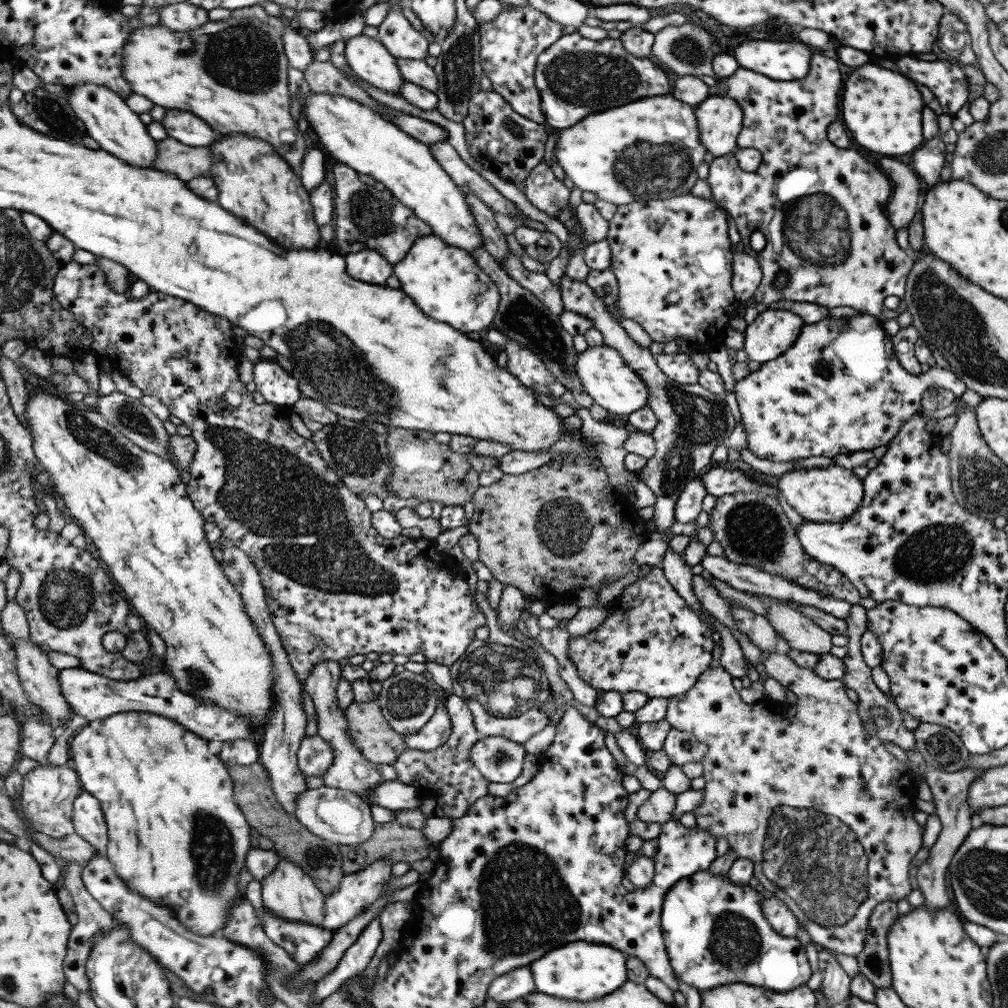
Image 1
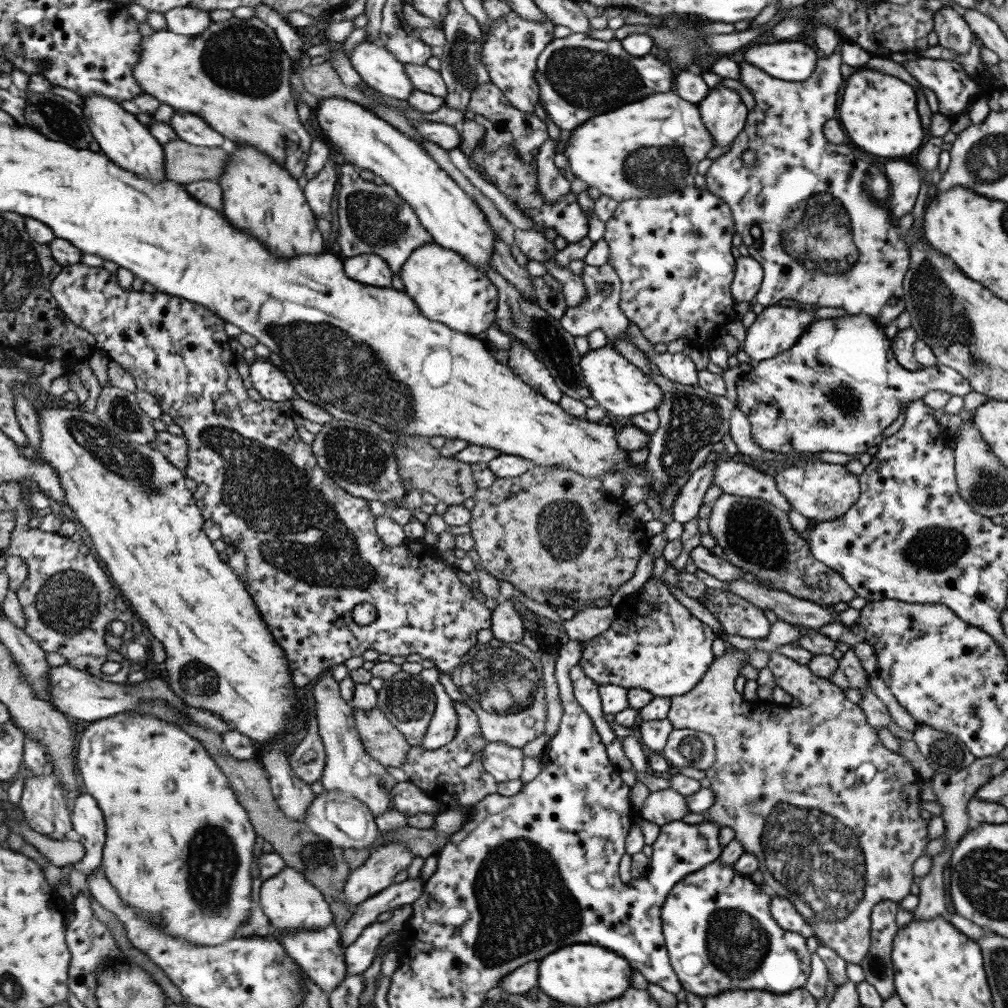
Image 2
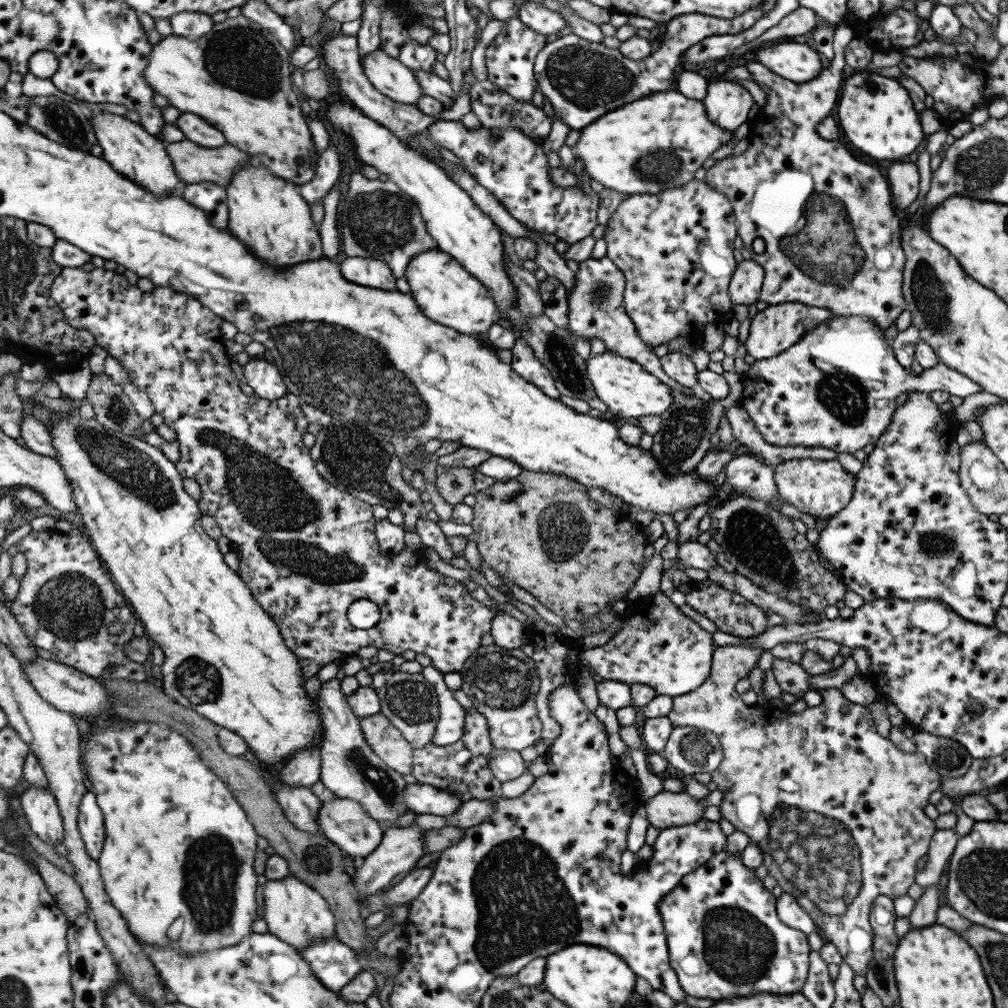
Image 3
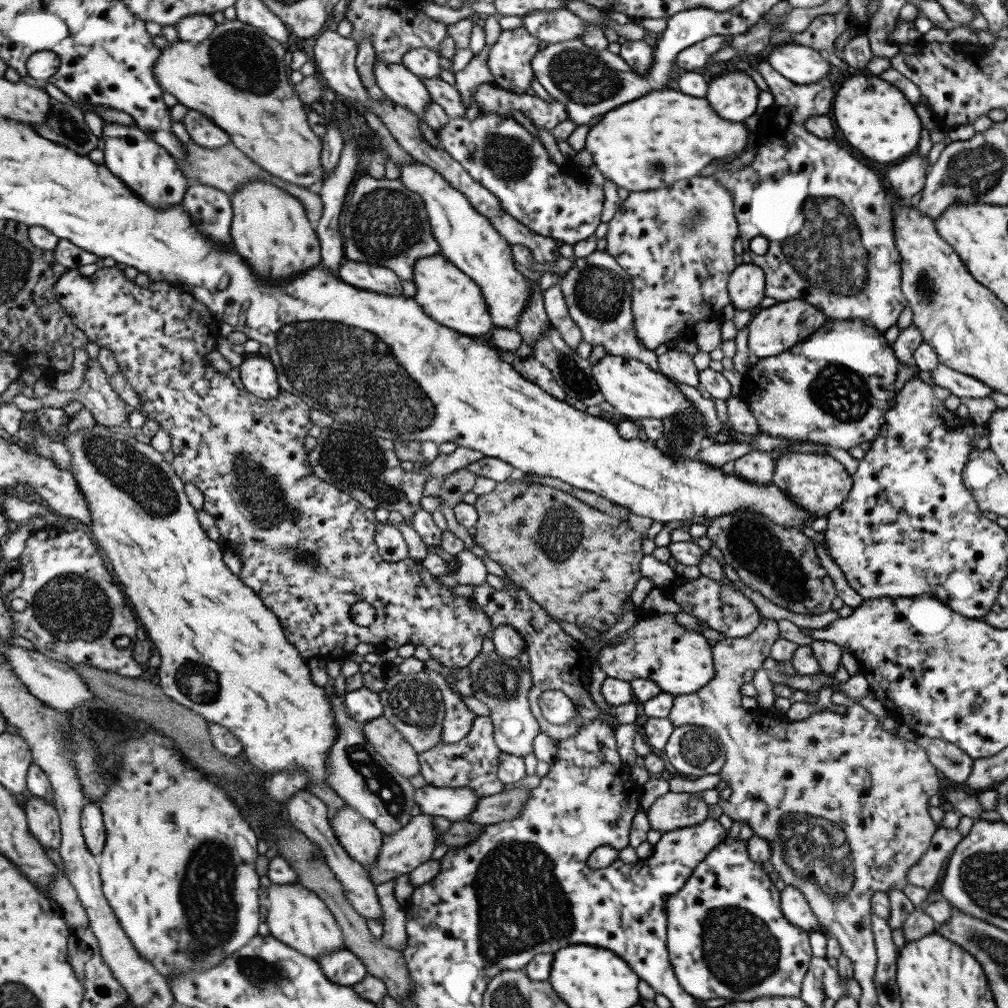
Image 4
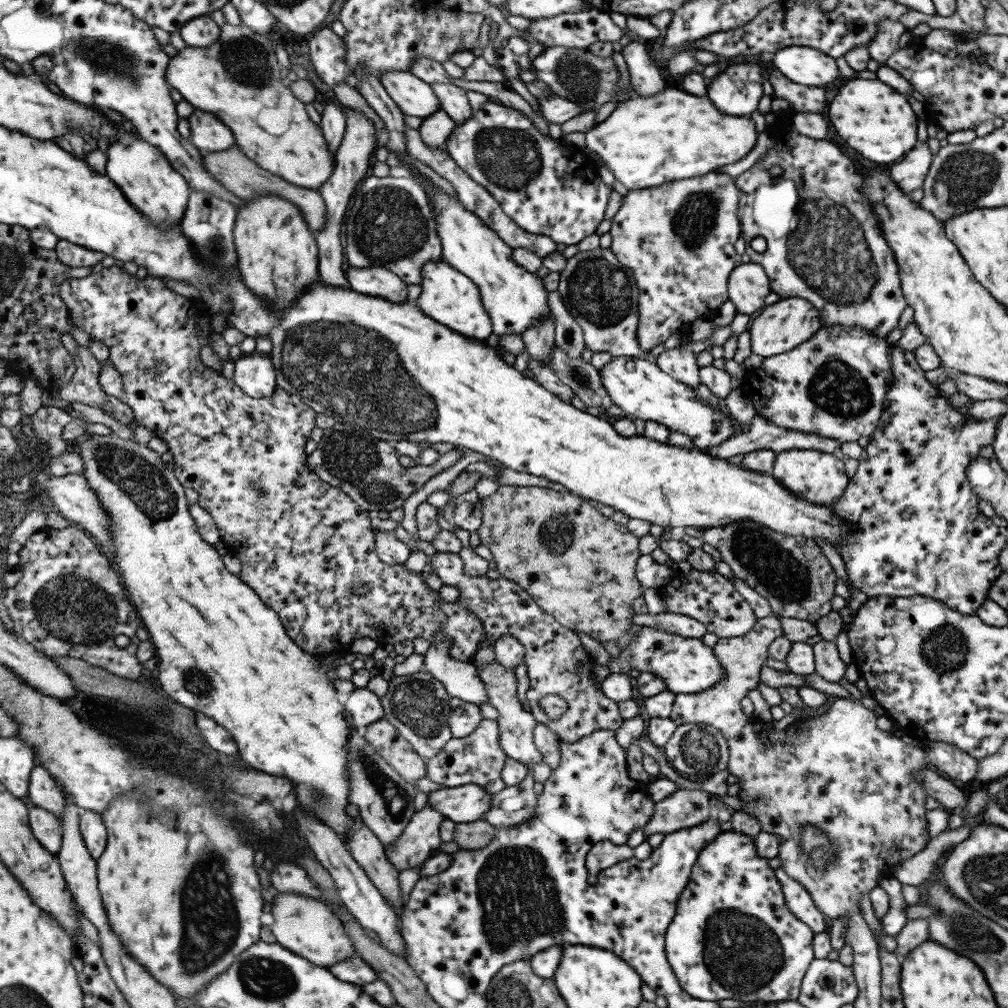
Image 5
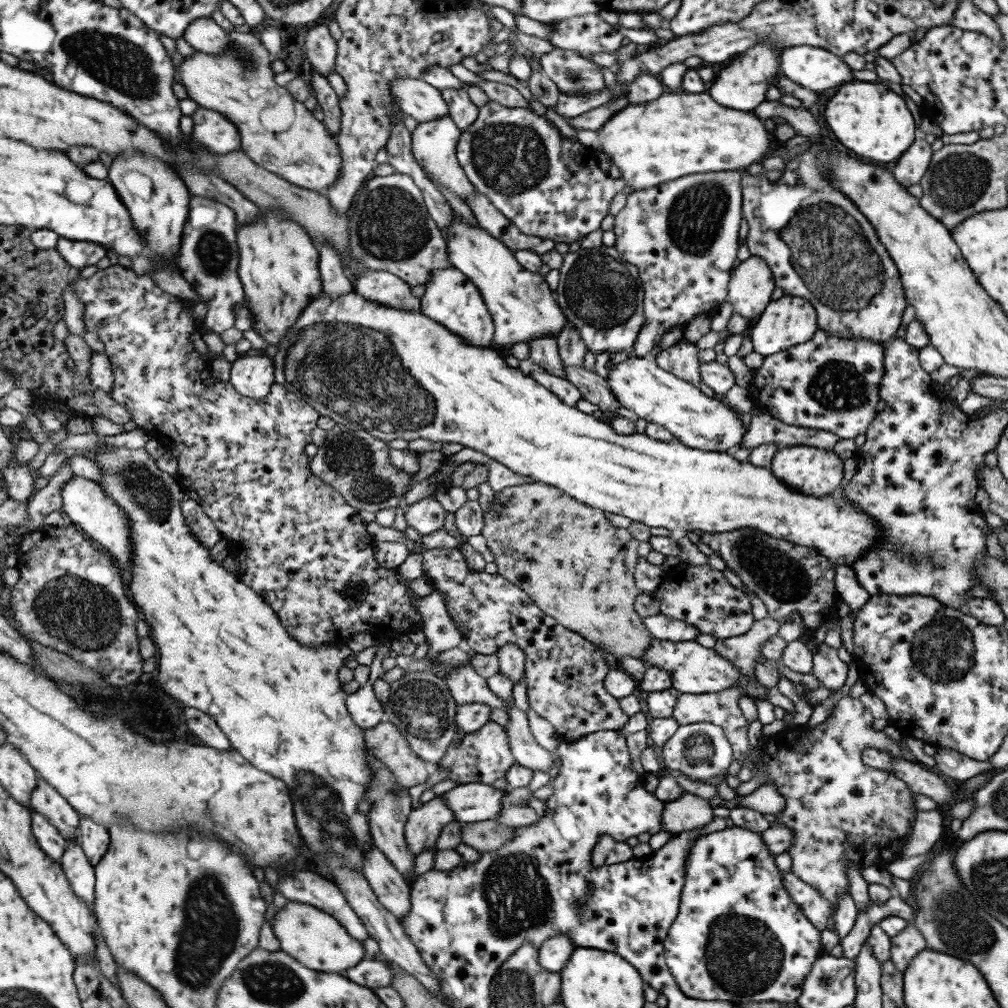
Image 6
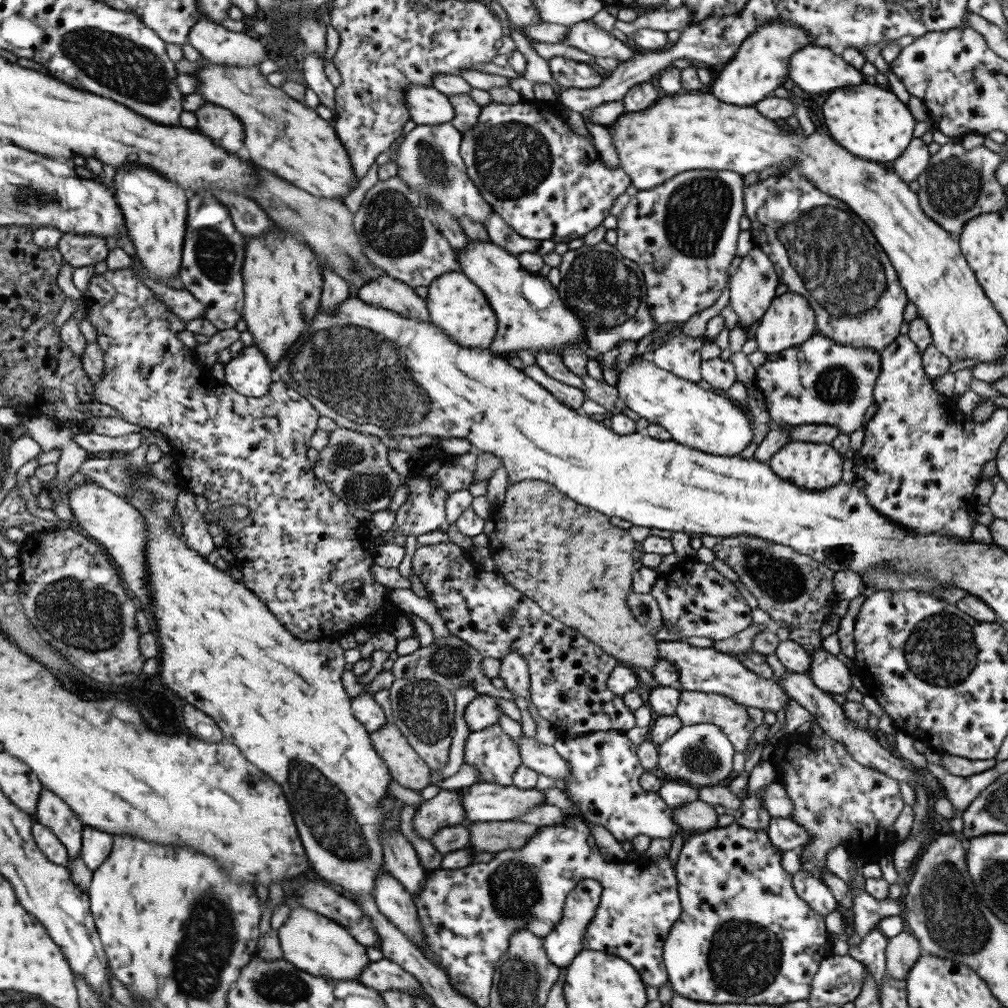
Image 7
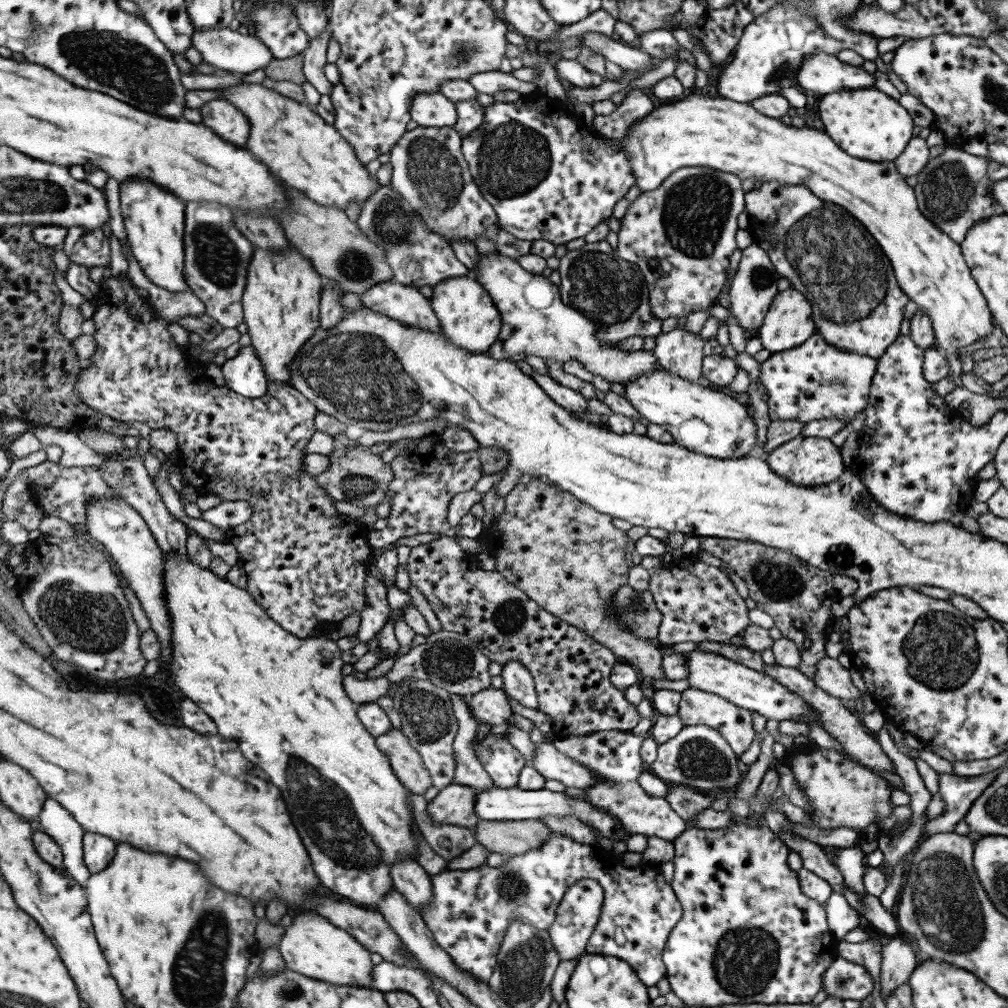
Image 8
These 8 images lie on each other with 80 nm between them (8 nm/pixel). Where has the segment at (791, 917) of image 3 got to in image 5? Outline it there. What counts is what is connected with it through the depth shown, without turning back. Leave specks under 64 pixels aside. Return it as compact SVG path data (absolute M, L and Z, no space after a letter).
M781 867L774 870L774 875L780 884L785 904L791 914L797 920L809 926L814 933L826 931L828 927L827 918L824 914L821 914L819 909L816 909L810 894L805 888L795 882L790 876L787 876Z

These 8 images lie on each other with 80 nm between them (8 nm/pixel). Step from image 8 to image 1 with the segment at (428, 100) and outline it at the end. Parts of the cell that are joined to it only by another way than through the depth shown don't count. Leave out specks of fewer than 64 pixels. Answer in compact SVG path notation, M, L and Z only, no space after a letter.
M362 33L351 37L345 44L345 58L348 66L360 79L388 93L401 93L406 78L399 68L398 58L378 38Z

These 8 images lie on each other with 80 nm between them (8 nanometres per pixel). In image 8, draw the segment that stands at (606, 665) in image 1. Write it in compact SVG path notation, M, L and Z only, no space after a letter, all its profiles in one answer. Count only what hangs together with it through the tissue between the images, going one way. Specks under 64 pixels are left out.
M694 649L679 654L686 658L688 670L686 679L689 688L694 689L695 692L716 695L735 707L761 714L766 720L770 719L776 723L783 720L797 721L800 718L807 719L807 721L817 721L813 710L797 694L783 688L781 684L775 682L765 673L751 670L721 654L713 654L707 650Z

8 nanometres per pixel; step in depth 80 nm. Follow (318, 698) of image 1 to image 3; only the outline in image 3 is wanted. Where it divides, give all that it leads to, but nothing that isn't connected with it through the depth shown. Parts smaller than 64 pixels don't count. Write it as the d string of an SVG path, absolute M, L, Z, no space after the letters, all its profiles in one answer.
M324 682L319 691L324 736L321 781L337 797L357 800L382 828L391 828L410 810L406 799L408 782L387 765L368 744L360 718L349 708L340 683Z

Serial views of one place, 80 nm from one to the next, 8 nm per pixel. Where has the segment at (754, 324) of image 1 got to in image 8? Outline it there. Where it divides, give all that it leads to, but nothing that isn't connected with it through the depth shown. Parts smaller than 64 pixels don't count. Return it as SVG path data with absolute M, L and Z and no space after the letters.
M794 288L775 293L768 305L762 325L755 330L753 335L759 339L763 349L770 354L790 350L802 345L803 342L810 338L815 330L815 325L811 321L811 306L799 291Z

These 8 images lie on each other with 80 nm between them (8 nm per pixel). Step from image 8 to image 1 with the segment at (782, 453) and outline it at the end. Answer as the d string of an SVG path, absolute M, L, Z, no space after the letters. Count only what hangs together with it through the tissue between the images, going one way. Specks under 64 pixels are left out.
M829 464L827 467L811 469L793 468L778 476L778 493L785 502L798 512L805 521L818 523L840 523L851 516L862 501L863 486L852 470Z

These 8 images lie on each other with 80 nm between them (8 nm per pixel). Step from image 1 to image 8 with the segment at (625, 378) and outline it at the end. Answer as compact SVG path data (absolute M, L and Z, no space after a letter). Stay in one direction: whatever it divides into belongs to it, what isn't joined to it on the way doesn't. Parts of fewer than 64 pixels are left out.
M652 370L623 384L629 404L651 424L662 426L679 446L713 458L741 458L755 451L755 424L745 406L722 392L665 370Z

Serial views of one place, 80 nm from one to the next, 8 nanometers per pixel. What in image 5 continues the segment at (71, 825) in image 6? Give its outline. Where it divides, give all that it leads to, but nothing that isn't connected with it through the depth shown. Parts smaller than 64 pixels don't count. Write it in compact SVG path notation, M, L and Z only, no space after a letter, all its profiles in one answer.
M36 765L30 782L29 798L33 806L44 808L49 812L63 817L68 800L57 780L47 772L47 769Z

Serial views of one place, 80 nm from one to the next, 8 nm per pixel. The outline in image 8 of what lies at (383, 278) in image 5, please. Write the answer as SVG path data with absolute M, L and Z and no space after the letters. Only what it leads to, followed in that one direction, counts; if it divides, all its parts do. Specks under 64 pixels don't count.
M393 280L386 281L371 287L361 296L364 306L379 314L389 315L399 322L405 322L407 326L442 331L431 298L426 298L414 287Z

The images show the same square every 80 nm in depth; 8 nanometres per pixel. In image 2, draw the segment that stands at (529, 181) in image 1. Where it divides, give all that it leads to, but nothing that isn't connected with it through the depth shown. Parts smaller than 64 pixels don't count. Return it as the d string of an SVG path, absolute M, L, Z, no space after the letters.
M560 130L560 138L556 143L552 139L545 139L538 148L535 160L537 163L536 175L538 191L544 198L543 202L555 204L559 202L561 196L570 192L570 182L567 181L563 173L552 163L552 157L560 149L564 139L564 132Z

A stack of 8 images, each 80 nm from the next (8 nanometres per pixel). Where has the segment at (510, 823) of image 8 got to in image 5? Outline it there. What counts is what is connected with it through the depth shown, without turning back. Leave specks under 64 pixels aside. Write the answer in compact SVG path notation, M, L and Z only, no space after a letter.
M483 820L455 823L453 842L462 850L478 850L487 846L495 836L495 827Z

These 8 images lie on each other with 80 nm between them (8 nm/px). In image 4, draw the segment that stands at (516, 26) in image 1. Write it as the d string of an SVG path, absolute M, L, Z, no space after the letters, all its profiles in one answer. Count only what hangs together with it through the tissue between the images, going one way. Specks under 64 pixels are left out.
M518 27L501 31L497 40L488 49L486 58L495 86L510 93L523 94L529 88L533 71L530 60L541 43L525 28Z

